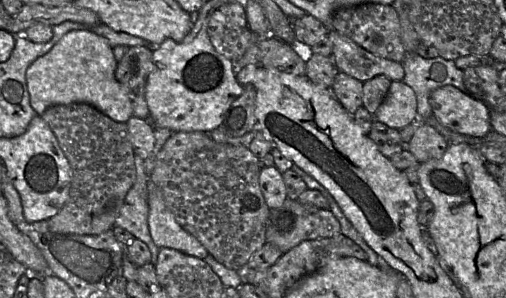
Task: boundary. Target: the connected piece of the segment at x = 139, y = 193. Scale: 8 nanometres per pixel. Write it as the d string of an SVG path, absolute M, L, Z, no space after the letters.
M134 153L136 179L128 191L124 204L115 220L119 226L143 241L151 252L151 263L155 266L158 261L159 250L150 234L148 216L148 174L145 172L145 161Z

